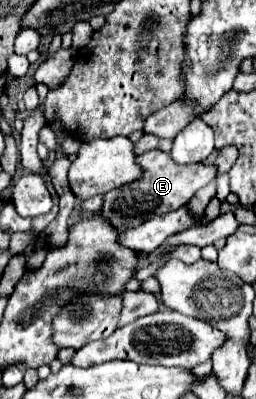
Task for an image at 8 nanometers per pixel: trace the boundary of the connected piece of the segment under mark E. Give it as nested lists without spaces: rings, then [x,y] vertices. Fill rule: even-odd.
[[[160,150],[144,152],[136,158],[140,168],[144,168],[140,180],[134,180],[132,184],[126,184],[122,188],[116,188],[112,192],[112,200],[108,200],[108,194],[104,196],[104,204],[100,210],[100,216],[108,220],[116,230],[128,230],[140,226],[148,216],[154,214],[166,214],[180,206],[184,206],[196,190],[206,186],[210,180],[216,178],[216,166],[204,166],[204,164],[176,164],[170,154]]]

